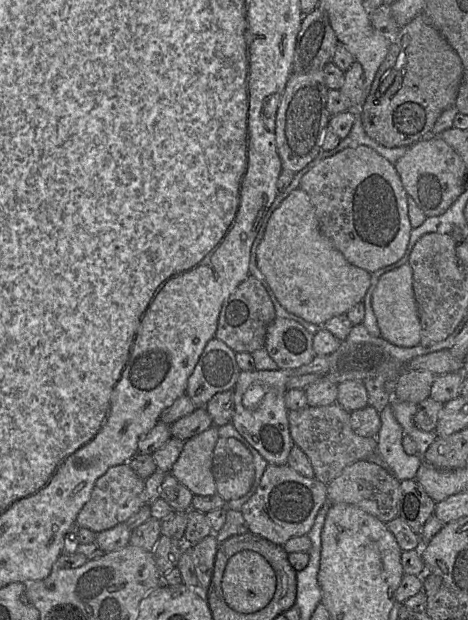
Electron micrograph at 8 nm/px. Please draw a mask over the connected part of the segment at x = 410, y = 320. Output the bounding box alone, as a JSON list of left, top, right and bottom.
[372,263,420,348]

